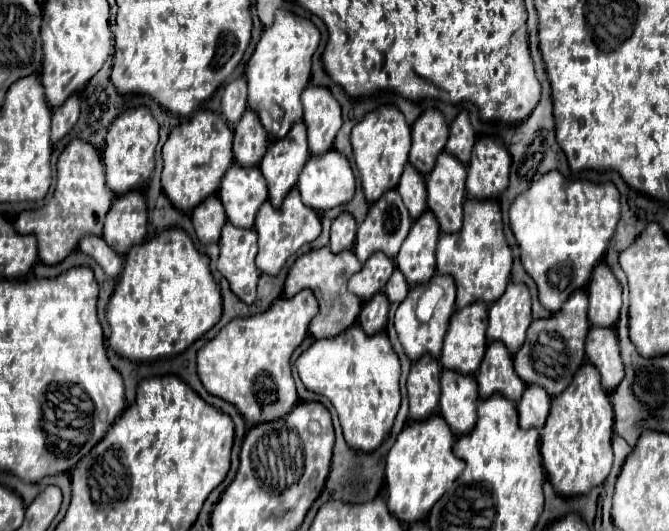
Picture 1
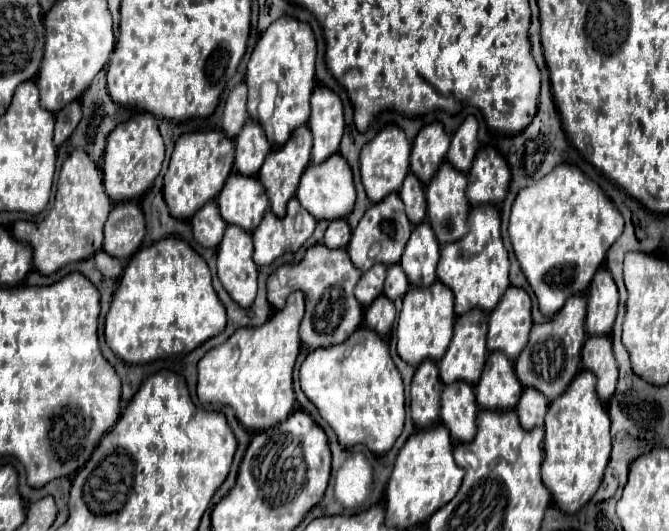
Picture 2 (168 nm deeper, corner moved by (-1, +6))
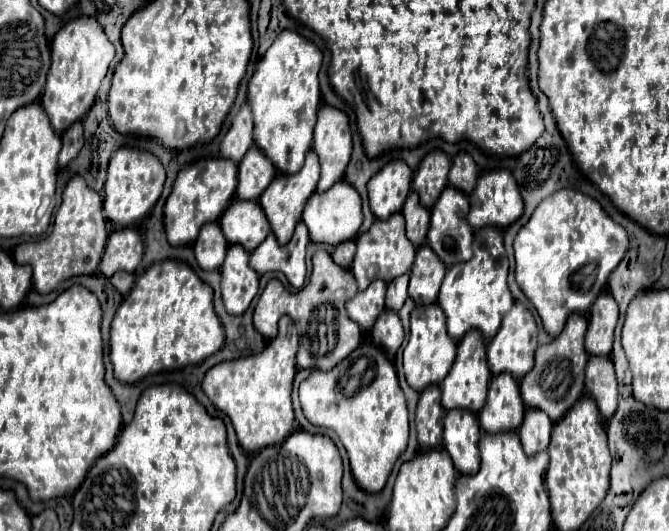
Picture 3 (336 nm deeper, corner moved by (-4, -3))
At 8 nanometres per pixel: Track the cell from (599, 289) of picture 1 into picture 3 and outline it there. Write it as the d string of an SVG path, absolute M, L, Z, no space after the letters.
M601 293L589 311L589 329L585 335L585 347L589 355L609 357L617 319L619 309L615 299L609 293Z

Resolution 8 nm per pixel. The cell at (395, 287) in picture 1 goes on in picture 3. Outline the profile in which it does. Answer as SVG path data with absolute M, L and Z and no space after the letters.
M401 275L397 279L393 279L387 287L387 297L385 297L385 307L391 309L391 311L399 311L401 305L405 303L405 299L409 297L407 293L407 287L409 287L409 275Z

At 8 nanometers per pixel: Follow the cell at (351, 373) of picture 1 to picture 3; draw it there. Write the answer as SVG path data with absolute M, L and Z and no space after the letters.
M365 343L331 371L315 369L299 385L299 401L309 423L335 431L349 455L357 485L371 493L381 491L409 437L405 395L385 353L373 343Z

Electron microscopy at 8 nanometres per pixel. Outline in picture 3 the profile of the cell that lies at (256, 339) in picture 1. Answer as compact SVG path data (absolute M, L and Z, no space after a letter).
M283 315L279 319L279 333L275 339L269 339L265 349L257 355L247 355L247 357L239 357L233 361L223 361L215 367L211 367L205 373L203 379L203 391L209 397L209 401L223 413L229 415L239 445L247 451L247 453L257 453L259 449L273 445L273 443L281 443L283 439L287 439L287 435L291 435L293 431L293 407L291 407L291 385L293 385L293 377L297 373L297 363L295 363L295 355L297 355L297 345L299 345L299 333L295 323L291 321L289 315Z

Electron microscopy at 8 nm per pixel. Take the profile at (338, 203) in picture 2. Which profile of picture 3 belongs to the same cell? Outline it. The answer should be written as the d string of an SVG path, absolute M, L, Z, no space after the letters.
M341 179L333 187L329 187L329 191L323 191L323 193L315 191L307 199L301 219L303 219L303 223L309 229L311 241L315 241L315 243L335 245L335 243L341 243L343 239L355 239L355 235L359 233L361 221L363 221L361 197L359 197L357 189L351 183L347 183L345 179Z

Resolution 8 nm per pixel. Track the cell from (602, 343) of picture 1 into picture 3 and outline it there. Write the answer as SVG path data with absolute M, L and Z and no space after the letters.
M591 355L585 367L585 391L597 401L603 419L617 409L617 377L609 357Z

